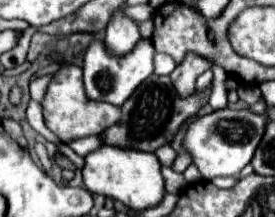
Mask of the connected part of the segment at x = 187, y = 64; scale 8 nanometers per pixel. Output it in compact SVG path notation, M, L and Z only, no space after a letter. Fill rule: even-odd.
M188 54L184 58L184 62L170 74L170 80L172 80L172 86L174 90L186 98L186 96L192 96L194 90L196 90L196 78L206 72L210 68L208 60L200 58L198 54Z

